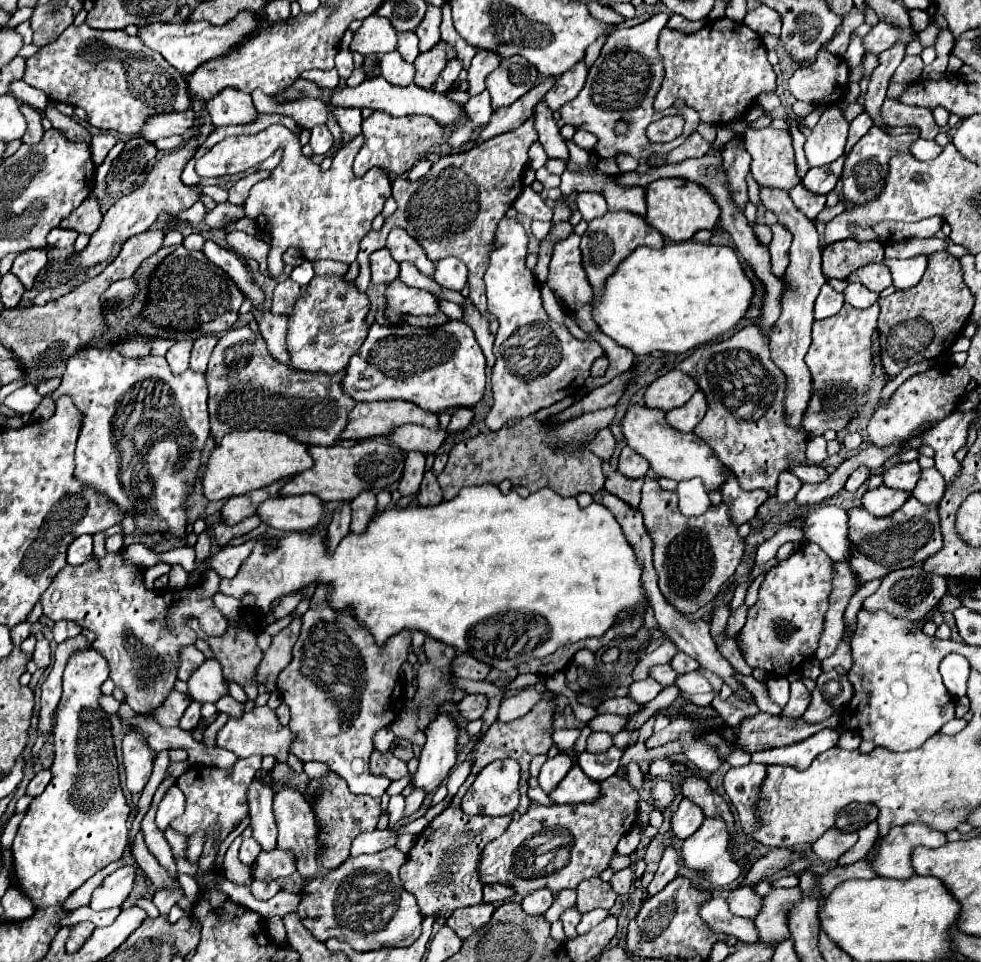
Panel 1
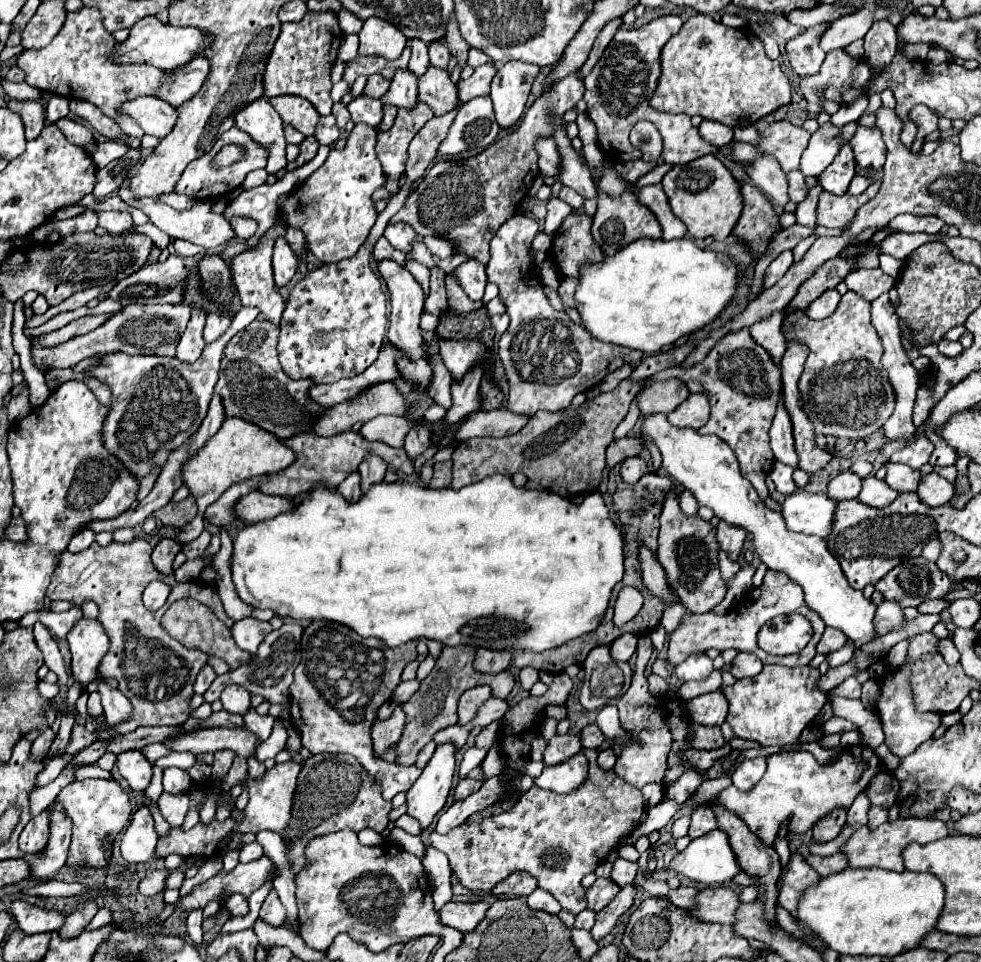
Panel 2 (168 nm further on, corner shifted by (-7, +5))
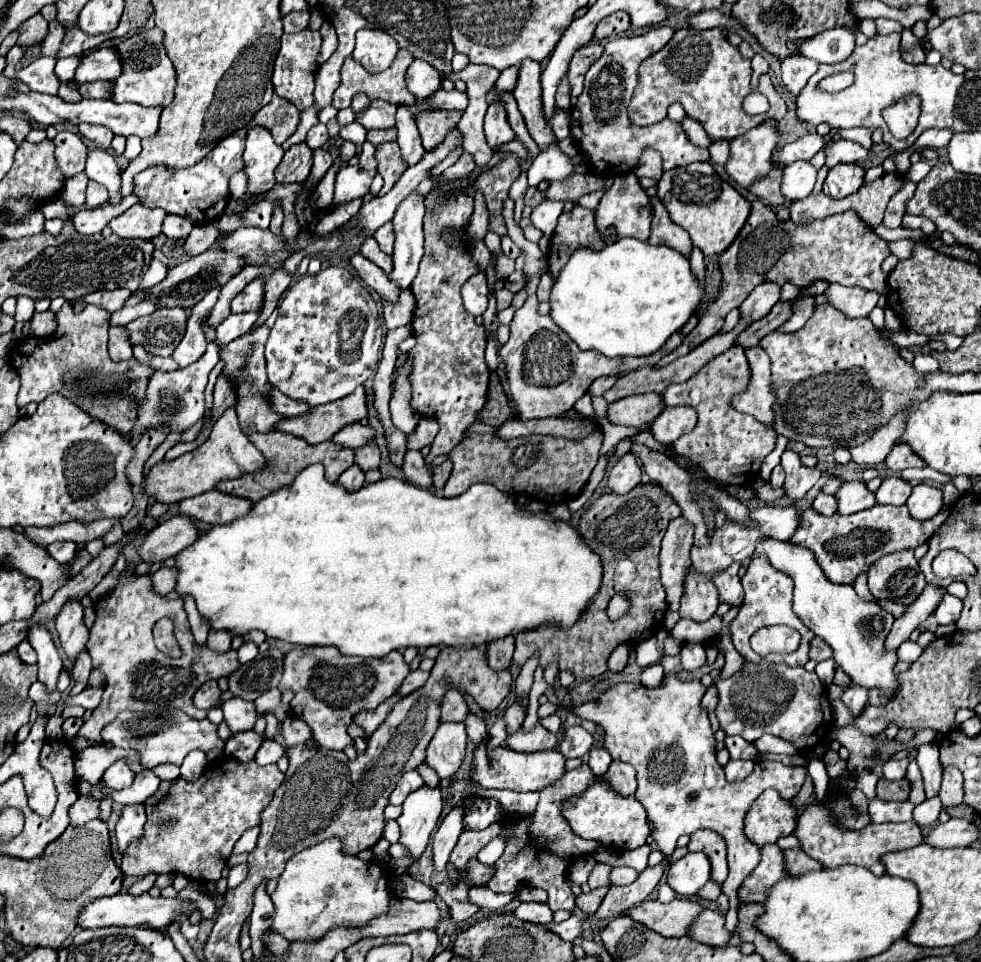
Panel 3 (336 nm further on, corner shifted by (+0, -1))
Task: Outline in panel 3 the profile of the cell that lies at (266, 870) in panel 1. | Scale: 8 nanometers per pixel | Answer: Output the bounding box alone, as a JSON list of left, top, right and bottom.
[78,893,196,929]

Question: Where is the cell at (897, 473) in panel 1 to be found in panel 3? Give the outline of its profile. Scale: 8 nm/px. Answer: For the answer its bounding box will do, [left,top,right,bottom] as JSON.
[876,477,912,505]

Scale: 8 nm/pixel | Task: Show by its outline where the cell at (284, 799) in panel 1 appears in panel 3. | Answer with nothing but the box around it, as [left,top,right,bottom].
[122,757,284,881]

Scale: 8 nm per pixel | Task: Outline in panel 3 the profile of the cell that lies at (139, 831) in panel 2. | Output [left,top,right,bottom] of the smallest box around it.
[116,805,146,855]

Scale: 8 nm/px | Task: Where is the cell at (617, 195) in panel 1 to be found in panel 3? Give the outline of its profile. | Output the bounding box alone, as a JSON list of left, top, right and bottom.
[648,197,692,257]

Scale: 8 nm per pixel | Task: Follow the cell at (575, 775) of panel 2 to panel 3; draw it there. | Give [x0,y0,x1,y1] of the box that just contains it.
[474,745,566,791]

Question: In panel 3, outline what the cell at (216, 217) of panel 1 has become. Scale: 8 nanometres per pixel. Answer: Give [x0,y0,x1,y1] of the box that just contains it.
[172,287,222,367]

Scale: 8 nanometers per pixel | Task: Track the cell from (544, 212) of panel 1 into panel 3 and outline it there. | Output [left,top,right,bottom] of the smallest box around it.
[530,199,564,237]

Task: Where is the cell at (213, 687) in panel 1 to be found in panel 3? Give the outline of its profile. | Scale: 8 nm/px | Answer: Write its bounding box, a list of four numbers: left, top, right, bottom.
[222,697,256,733]

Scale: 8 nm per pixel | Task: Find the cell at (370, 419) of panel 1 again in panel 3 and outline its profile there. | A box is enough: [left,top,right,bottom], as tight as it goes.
[278,385,368,443]

